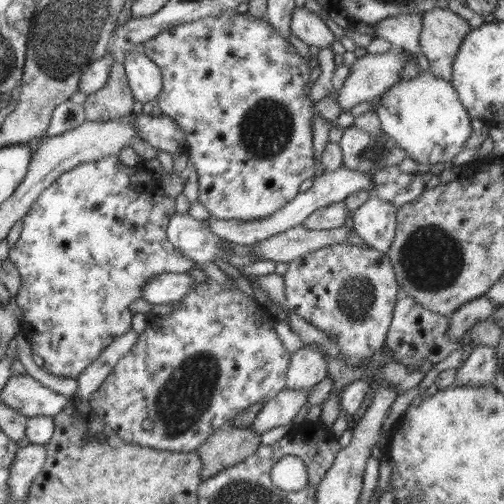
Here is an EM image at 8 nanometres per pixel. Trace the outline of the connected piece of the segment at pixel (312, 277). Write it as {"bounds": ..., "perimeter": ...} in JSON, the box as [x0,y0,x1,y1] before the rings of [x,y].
{"bounds":[283,242,401,364],"perimeter":[[[347,242],[336,243],[299,256],[288,263],[283,276],[287,306],[307,323],[326,333],[339,347],[345,364],[364,364],[377,350],[383,349],[394,305],[401,294],[389,256],[372,247],[362,248]]]}

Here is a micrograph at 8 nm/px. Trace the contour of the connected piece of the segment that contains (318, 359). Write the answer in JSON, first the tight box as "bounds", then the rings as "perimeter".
{"bounds":[286,346,328,390],"perimeter":[[[309,346],[293,352],[287,368],[286,387],[292,390],[309,390],[328,378],[328,363],[324,355]]]}

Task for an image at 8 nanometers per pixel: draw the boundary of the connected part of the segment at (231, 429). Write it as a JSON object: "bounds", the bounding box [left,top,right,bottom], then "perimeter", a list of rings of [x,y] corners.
{"bounds":[196,423,261,480],"perimeter":[[[231,423],[222,426],[196,450],[202,461],[201,480],[206,480],[217,472],[246,460],[260,445],[261,437],[254,429],[236,427]]]}

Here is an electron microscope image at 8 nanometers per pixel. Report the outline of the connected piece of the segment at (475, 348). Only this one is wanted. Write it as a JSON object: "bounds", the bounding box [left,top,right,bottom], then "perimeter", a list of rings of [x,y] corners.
{"bounds":[457,345,496,387],"perimeter":[[[473,345],[464,357],[466,361],[457,369],[460,386],[494,387],[496,378],[495,349],[488,345]]]}

